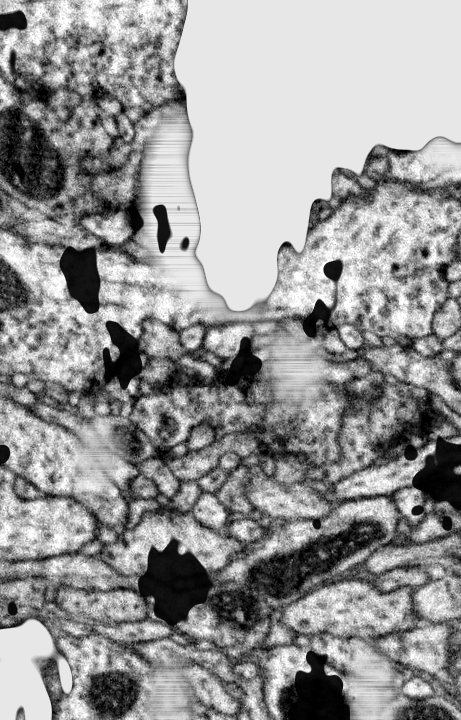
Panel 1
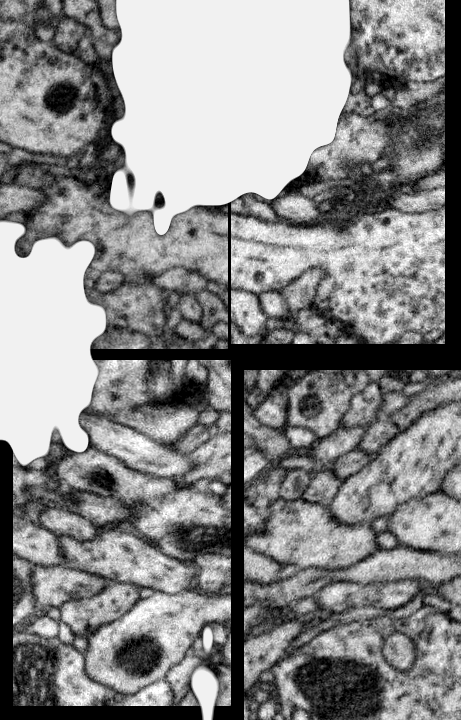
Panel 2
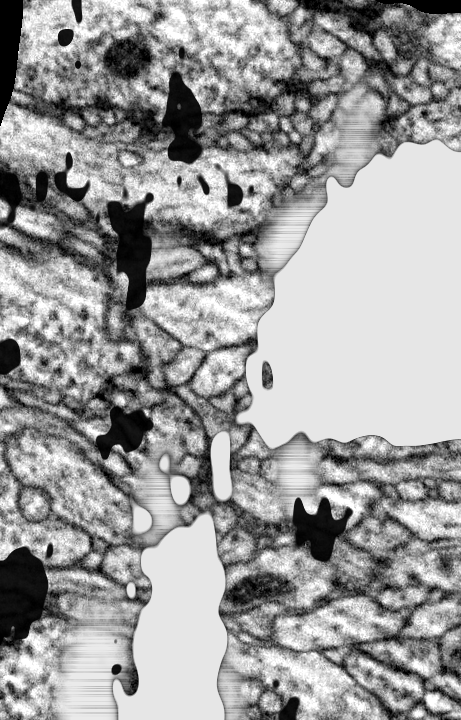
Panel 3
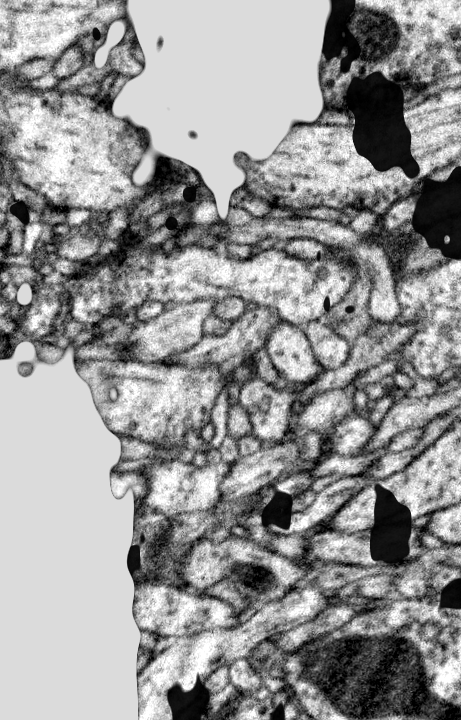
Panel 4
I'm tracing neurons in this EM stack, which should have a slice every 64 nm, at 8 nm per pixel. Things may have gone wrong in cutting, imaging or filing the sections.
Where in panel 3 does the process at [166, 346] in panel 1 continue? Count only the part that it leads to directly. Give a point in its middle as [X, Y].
[158, 347]

